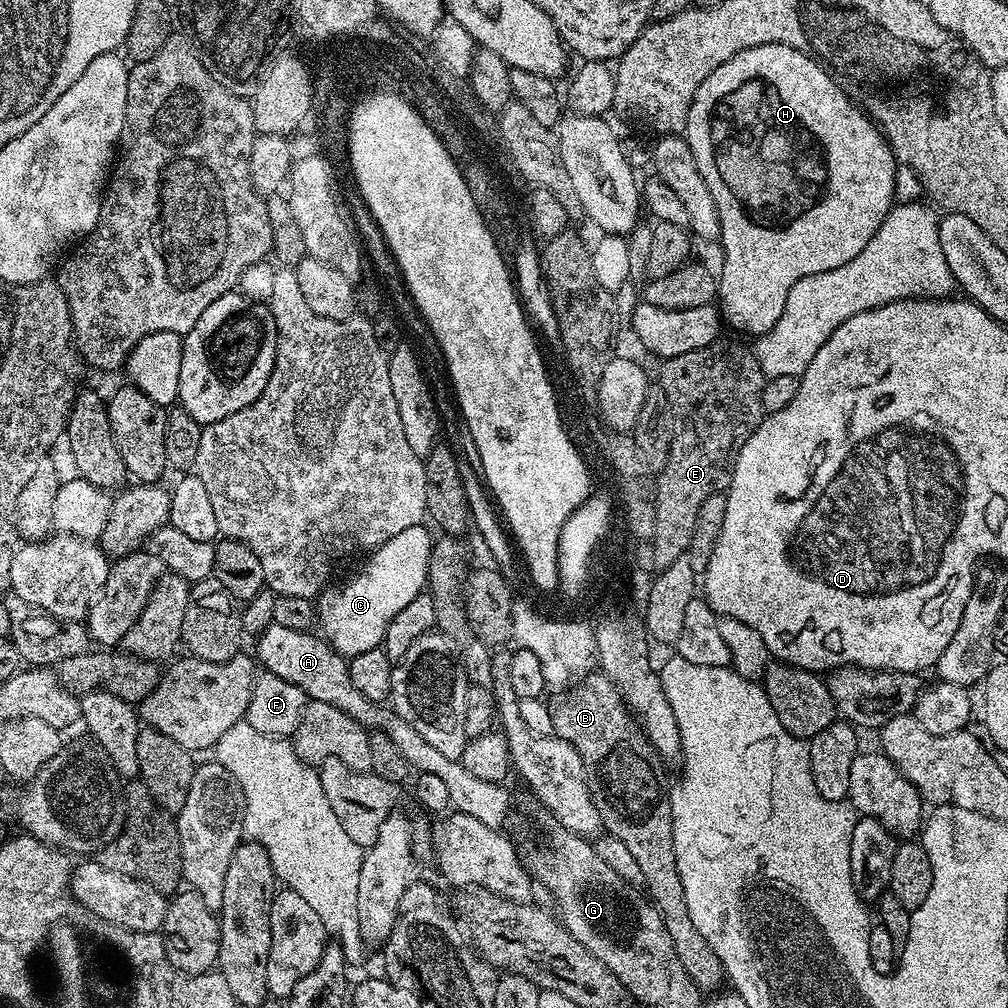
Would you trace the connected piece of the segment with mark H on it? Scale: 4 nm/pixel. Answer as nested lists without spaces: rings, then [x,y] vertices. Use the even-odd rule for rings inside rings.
[[[767,44],[742,50],[734,54],[732,60],[725,62],[723,67],[714,69],[701,86],[704,92],[712,92],[712,96],[724,96],[724,100],[720,100],[720,112],[716,112],[716,148],[720,148],[720,172],[724,172],[724,180],[728,180],[728,184],[732,184],[732,188],[744,196],[744,204],[756,212],[756,217],[762,218],[763,224],[800,220],[800,228],[804,228],[800,236],[808,236],[808,244],[812,244],[812,274],[822,274],[850,262],[850,258],[854,258],[854,254],[858,254],[862,246],[870,242],[872,235],[880,229],[884,216],[894,206],[892,195],[896,192],[898,165],[891,146],[884,139],[884,133],[853,103],[847,91],[825,69],[806,53],[785,44]]]

